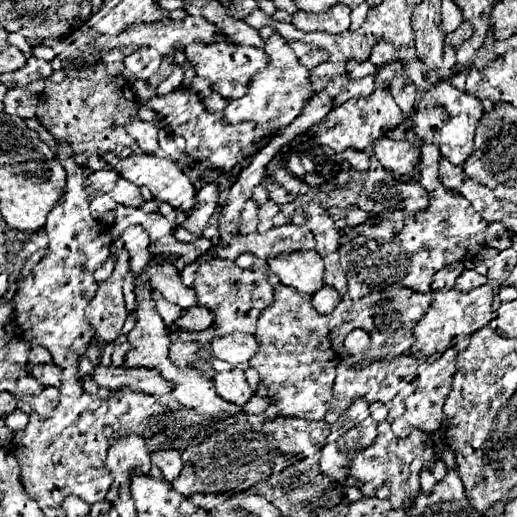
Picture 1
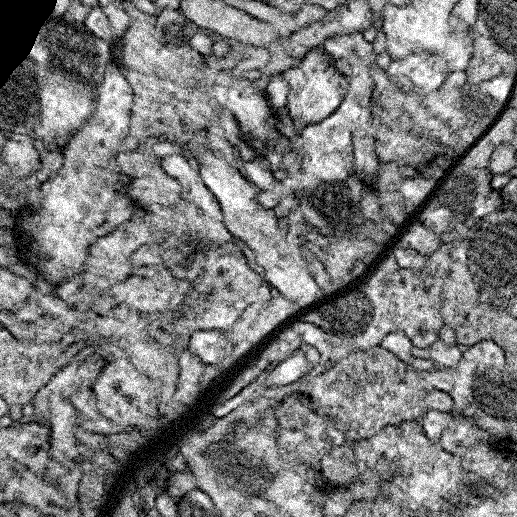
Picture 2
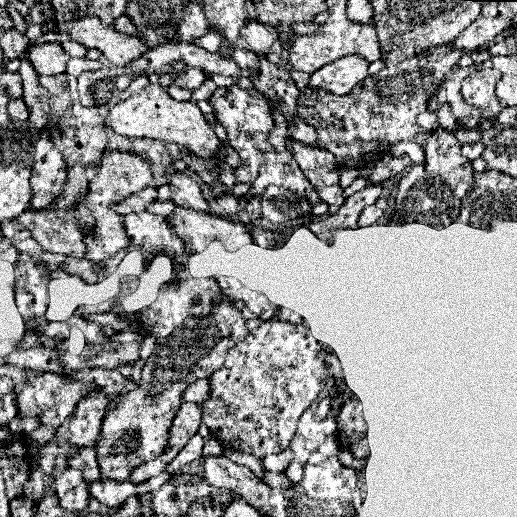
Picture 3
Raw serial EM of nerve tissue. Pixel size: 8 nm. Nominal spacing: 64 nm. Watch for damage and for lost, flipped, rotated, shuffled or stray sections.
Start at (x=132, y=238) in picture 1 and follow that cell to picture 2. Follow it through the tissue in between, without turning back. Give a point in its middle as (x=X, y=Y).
(x=149, y=191)

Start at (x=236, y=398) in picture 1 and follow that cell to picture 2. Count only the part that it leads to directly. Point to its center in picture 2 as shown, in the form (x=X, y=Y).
(x=192, y=371)

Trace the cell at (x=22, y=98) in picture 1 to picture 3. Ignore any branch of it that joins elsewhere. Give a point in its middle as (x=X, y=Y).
(x=19, y=112)

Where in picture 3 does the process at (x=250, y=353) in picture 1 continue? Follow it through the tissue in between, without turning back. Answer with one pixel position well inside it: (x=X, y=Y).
(x=199, y=392)

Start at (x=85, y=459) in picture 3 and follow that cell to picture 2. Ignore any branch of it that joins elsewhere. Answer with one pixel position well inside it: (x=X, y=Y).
(x=84, y=401)

